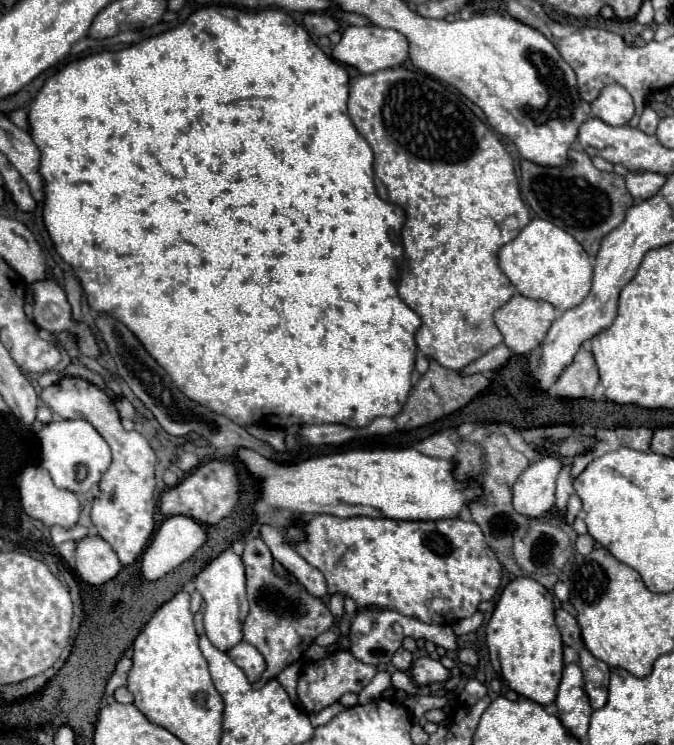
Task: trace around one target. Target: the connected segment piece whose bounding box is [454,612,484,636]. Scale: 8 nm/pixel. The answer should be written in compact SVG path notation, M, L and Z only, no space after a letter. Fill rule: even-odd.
M476 612L474 616L460 620L460 622L454 626L454 632L456 632L458 636L468 634L468 632L474 632L474 630L476 630L476 628L478 628L482 622L484 622L484 614L482 614L482 612Z

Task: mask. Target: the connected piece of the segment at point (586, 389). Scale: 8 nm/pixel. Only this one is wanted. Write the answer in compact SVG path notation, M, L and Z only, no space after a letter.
M580 348L572 364L566 366L560 378L550 386L550 394L562 398L592 398L596 386L598 370L592 352Z

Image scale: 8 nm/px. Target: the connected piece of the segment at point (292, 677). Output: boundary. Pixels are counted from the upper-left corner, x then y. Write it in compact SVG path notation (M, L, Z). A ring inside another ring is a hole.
M296 662L296 664L288 666L286 670L282 670L282 672L276 676L276 680L284 686L284 690L288 692L288 696L290 696L290 700L294 702L294 706L296 706L296 708L300 708L300 700L296 698L296 682L298 682L298 672L300 672L300 664Z

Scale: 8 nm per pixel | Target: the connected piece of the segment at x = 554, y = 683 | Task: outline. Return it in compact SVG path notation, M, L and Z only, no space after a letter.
M528 576L512 580L500 594L494 614L488 620L486 640L488 644L496 644L502 676L512 688L504 694L506 698L516 700L520 694L542 706L554 702L564 670L562 638L554 624L554 598L542 584Z

